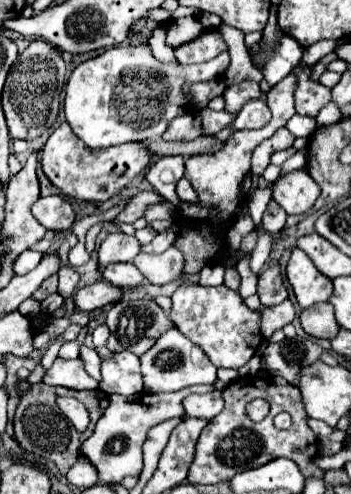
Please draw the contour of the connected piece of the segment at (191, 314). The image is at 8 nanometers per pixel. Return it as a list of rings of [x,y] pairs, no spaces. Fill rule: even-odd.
[[[182,282],[172,294],[172,312],[170,320],[176,328],[188,336],[194,344],[198,344],[206,356],[212,360],[216,368],[240,368],[244,366],[262,344],[262,310],[250,310],[242,296],[230,288],[216,286],[206,288],[200,284]]]

